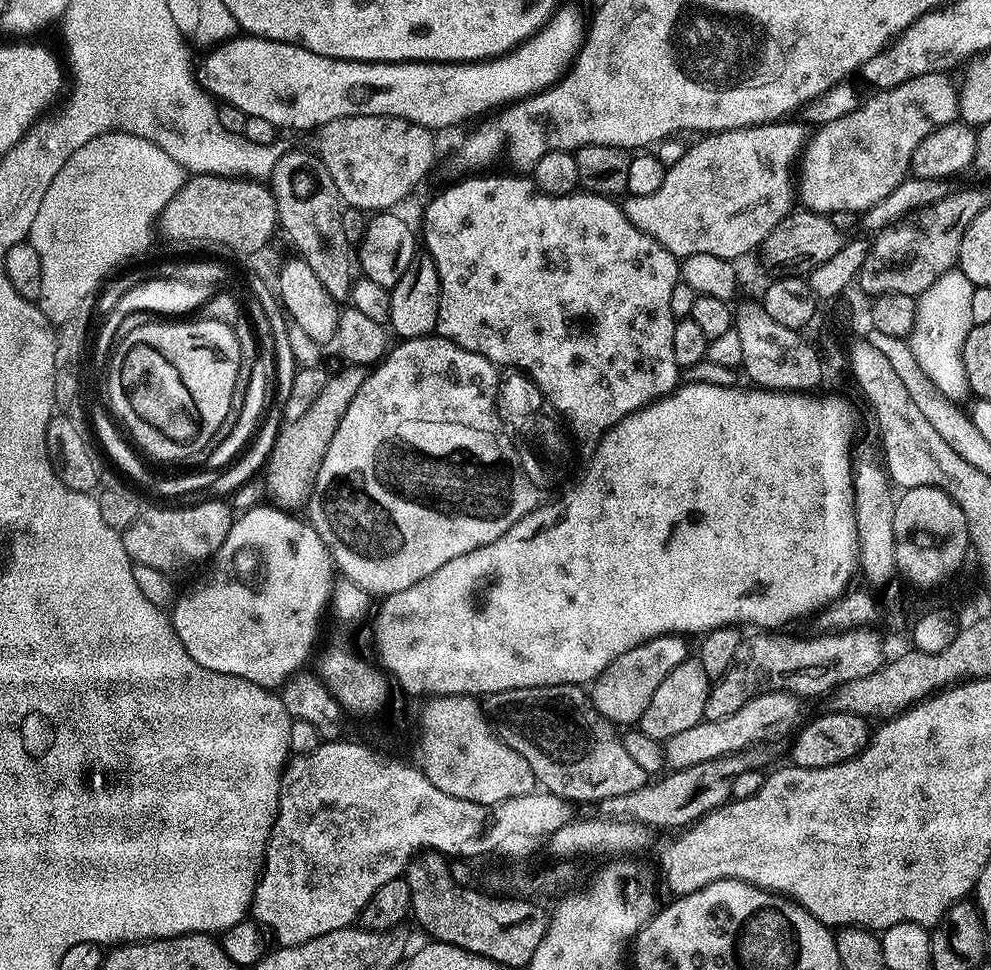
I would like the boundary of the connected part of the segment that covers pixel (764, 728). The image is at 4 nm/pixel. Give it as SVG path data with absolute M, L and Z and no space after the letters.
M764 692L750 698L742 710L734 710L730 718L703 719L664 744L667 765L674 770L698 766L698 762L710 762L714 758L734 756L737 752L755 749L755 744L764 744L768 739L776 740L784 735L787 737L801 723L800 704L801 697L795 692Z

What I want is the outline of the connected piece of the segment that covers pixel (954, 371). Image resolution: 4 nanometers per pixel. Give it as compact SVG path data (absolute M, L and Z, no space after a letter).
M953 270L942 274L942 278L927 288L916 302L916 326L910 337L912 353L914 358L918 358L918 366L926 370L926 378L930 378L930 382L934 382L939 392L949 400L957 401L963 392L969 391L962 354L974 324L972 295L974 285L970 278L966 278L966 274L959 270Z

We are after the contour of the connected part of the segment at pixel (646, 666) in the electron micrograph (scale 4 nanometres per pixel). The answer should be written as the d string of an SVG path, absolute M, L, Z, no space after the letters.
M668 633L664 636L655 636L619 655L602 675L593 681L594 688L591 687L590 695L595 708L616 726L622 724L630 726L637 723L650 704L654 691L658 690L662 679L689 657L690 652L685 640L687 639L683 635Z

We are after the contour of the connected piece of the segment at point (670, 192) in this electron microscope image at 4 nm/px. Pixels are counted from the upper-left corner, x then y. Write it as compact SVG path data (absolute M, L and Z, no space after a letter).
M785 118L770 124L753 124L751 128L735 128L725 132L701 135L697 139L700 140L697 144L689 143L687 145L685 153L682 154L682 158L678 159L678 162L666 168L662 178L662 186L658 186L658 190L654 190L654 194L628 196L623 201L624 213L634 222L634 226L638 226L640 230L658 241L666 250L670 250L670 254L674 257L683 258L685 256L693 256L694 254L714 254L714 258L722 258L723 260L731 260L733 262L739 261L739 256L744 256L747 252L754 251L755 248L757 251L763 245L764 239L770 234L770 230L774 230L774 226L778 226L778 222L782 222L782 218L790 215L794 210L794 205L797 203L798 180L794 173L797 171L798 161L801 159L806 145L809 143L810 132L808 136L807 130L802 125L795 124L794 121L795 119Z

